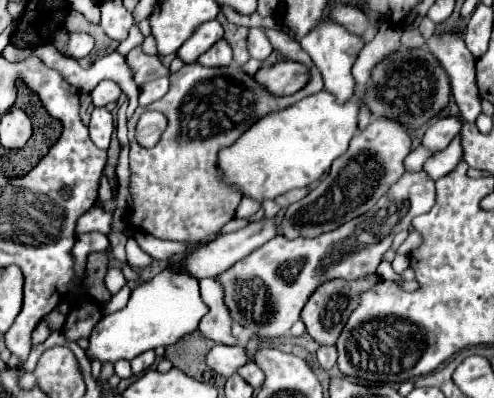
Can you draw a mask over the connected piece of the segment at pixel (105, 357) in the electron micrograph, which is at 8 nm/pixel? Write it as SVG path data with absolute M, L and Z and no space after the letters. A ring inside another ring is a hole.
M160 272L150 282L136 286L130 294L128 304L104 316L92 330L88 356L98 358L100 362L116 362L120 358L132 360L134 356L154 350L168 348L182 340L184 336L198 330L200 318L208 312L208 306L202 302L198 292L198 280L188 274L170 274Z

